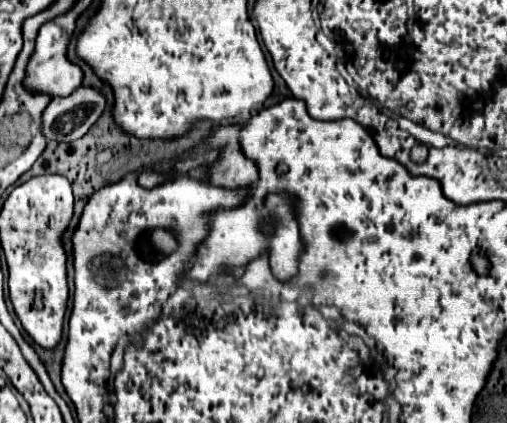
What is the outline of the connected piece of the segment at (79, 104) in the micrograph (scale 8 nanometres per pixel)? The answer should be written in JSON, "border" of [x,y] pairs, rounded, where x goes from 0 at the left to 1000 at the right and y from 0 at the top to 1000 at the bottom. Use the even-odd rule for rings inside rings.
{"border":[[[156,203],[136,232],[105,232],[85,260],[85,322],[112,336],[160,326],[207,260],[207,232],[187,208]]]}

